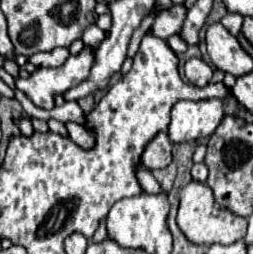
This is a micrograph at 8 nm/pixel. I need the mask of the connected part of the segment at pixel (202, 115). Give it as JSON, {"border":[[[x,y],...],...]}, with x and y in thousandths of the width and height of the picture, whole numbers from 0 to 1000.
{"border":[[[715,394],[676,433],[668,543],[676,559],[755,559],[826,543],[881,472],[874,394]]]}

